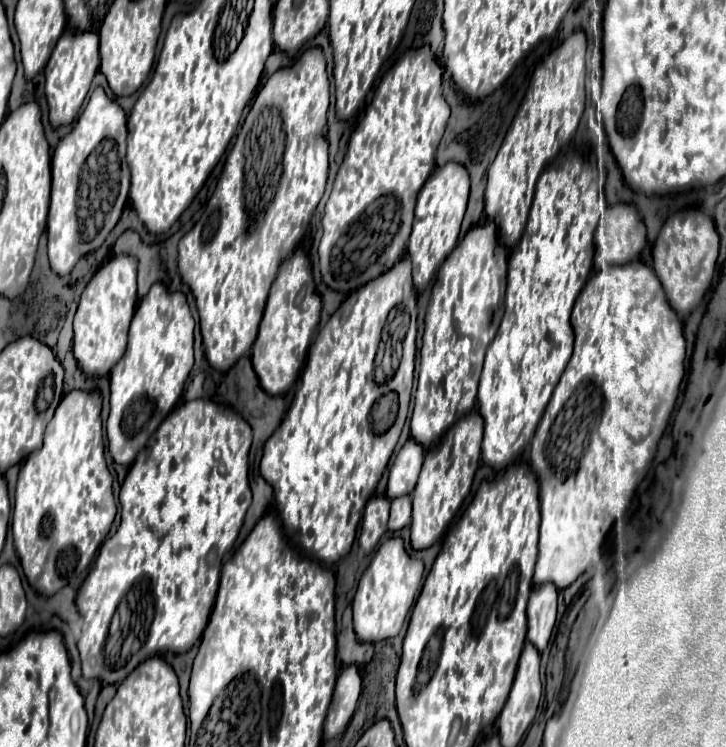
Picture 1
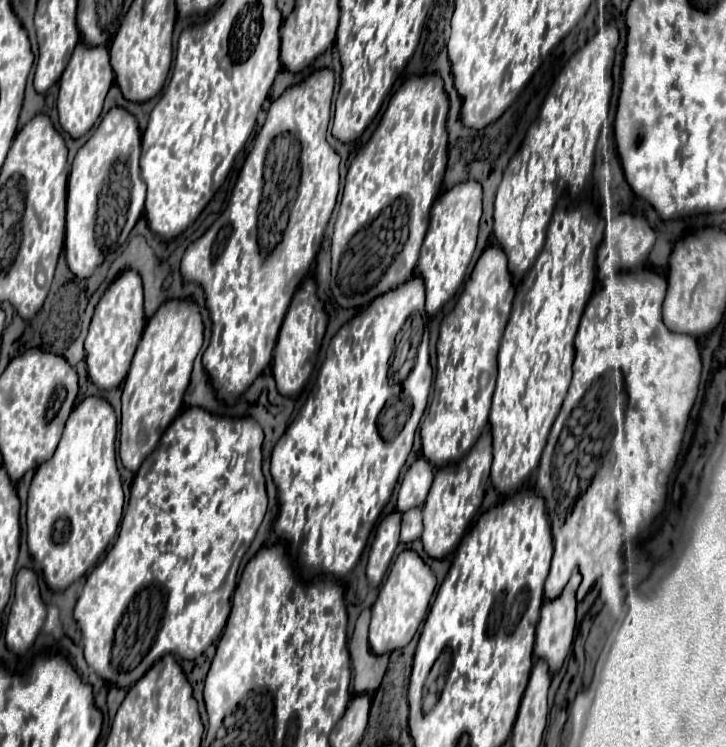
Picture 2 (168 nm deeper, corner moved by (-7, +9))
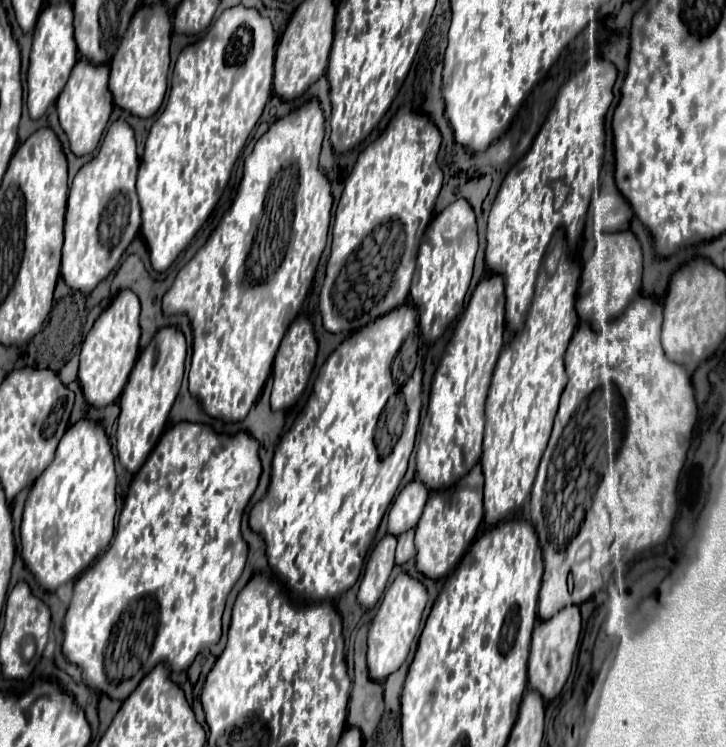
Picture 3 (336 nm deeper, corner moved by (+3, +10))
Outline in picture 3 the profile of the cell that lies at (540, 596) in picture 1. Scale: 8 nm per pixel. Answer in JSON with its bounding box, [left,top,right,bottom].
[528,605,582,701]

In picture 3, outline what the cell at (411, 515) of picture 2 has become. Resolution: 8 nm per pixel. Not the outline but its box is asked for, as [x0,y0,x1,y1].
[396,531,416,565]

